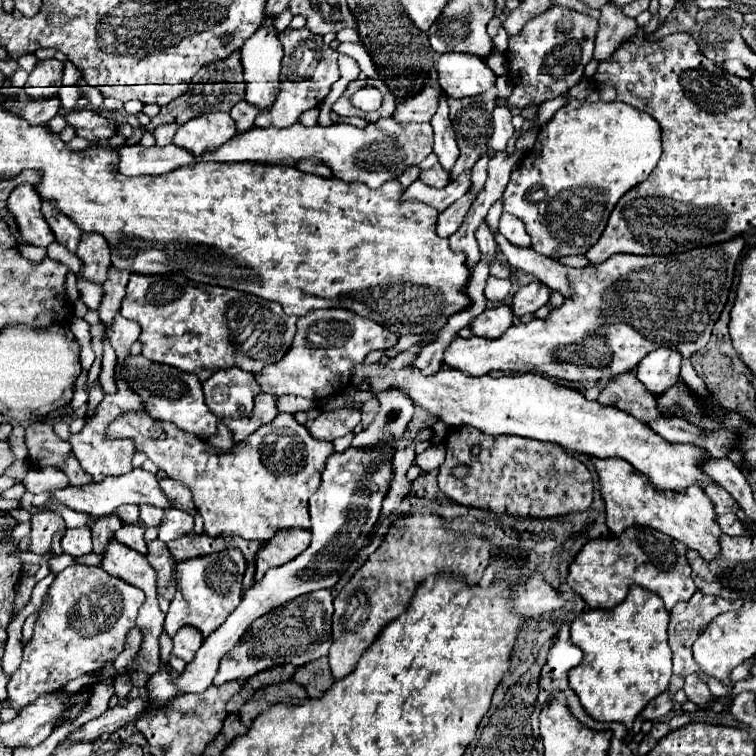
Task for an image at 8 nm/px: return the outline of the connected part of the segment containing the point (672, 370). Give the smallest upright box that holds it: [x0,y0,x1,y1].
[636,349,680,395]

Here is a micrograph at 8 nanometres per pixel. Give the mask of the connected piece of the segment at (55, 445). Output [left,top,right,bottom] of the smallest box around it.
[26,421,93,487]

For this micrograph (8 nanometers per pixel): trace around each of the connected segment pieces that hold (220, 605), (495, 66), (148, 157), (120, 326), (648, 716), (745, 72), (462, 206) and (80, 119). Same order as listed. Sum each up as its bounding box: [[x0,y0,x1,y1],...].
[[164,547,246,637],[486,51,508,75],[116,145,196,175],[108,313,140,359],[640,693,674,721],[724,59,752,79],[438,193,474,237],[64,111,116,143]]

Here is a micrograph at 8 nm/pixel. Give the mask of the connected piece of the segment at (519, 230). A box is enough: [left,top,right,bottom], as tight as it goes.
[498,213,530,247]

